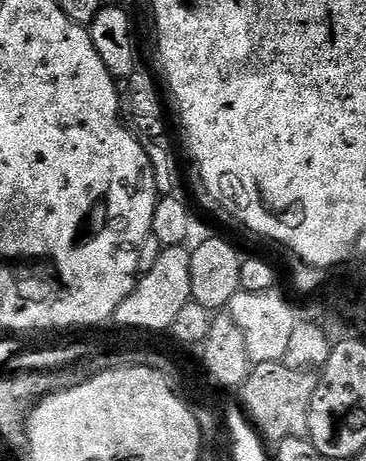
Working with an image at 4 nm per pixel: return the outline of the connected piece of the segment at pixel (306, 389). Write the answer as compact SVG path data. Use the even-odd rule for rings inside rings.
M261 362L250 367L250 373L241 385L242 405L250 421L264 439L272 438L275 444L286 438L306 438L309 428L309 404L313 400L314 373L287 368L282 362Z

